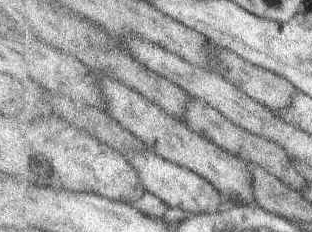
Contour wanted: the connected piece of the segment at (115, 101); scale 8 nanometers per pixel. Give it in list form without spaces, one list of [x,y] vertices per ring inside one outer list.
[[[104,77],[102,81],[104,93],[110,99],[110,113],[118,119],[123,127],[134,133],[138,138],[146,141],[152,151],[162,155],[173,163],[188,167],[196,171],[200,176],[206,177],[214,186],[226,195],[228,201],[235,201],[238,198],[241,203],[257,203],[253,172],[250,162],[241,156],[235,155],[220,145],[211,141],[208,137],[197,133],[182,119],[177,119],[165,108],[153,103],[146,95],[131,89],[123,82]]]

